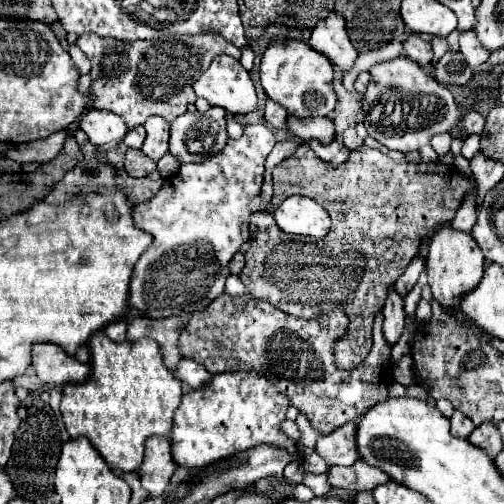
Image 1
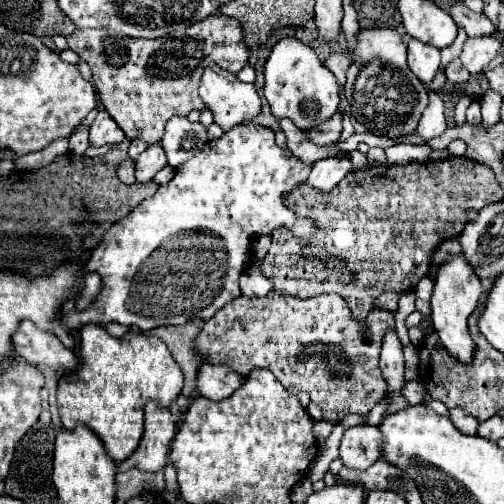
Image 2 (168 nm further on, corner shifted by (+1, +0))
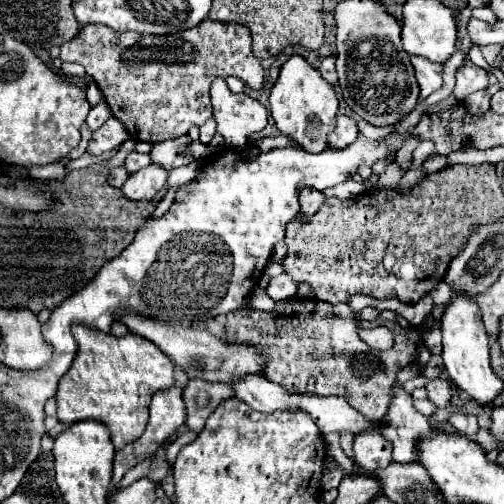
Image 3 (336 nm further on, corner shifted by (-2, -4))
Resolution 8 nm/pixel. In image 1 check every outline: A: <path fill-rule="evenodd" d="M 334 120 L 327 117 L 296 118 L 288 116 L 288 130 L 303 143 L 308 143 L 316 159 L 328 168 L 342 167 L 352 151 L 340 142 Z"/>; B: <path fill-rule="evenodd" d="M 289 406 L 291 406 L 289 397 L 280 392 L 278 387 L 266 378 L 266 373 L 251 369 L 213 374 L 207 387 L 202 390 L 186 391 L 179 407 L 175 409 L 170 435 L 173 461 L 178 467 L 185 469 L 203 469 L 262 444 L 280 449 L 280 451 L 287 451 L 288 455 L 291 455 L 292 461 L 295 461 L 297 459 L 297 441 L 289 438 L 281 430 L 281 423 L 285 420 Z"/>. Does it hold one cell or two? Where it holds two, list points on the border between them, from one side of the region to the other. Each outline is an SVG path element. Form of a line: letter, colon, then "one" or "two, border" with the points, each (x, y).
A: two, border (338, 137), (326, 144), (320, 143), (316, 139), (310, 139), (307, 142)
B: one

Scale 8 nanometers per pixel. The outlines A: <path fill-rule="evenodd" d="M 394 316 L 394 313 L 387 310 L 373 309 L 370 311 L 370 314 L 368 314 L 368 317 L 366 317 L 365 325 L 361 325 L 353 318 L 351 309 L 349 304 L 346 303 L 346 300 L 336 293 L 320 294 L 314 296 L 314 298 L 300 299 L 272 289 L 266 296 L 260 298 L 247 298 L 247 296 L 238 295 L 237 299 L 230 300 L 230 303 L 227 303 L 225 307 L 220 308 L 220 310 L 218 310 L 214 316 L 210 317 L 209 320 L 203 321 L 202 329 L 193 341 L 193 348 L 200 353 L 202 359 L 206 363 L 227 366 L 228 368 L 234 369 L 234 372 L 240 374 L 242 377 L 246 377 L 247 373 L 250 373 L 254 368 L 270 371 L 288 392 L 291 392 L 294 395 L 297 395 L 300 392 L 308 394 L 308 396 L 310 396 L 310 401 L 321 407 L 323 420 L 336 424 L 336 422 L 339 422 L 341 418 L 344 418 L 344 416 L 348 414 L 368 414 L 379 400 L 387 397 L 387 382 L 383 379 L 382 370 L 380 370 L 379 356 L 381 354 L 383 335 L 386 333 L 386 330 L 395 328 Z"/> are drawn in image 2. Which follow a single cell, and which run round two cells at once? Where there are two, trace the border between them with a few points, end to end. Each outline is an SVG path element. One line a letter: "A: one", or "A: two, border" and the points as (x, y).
A: one

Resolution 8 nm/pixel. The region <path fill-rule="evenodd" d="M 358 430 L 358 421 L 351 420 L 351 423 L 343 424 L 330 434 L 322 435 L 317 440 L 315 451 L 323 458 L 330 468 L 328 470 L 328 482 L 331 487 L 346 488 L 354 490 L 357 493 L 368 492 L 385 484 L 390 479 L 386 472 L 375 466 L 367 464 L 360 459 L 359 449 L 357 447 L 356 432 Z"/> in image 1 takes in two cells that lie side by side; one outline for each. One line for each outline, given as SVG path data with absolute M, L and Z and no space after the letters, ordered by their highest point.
M358 421L343 424L330 434L322 435L317 440L315 451L329 466L348 467L360 460L356 432Z
M359 460L353 466L331 466L328 470L328 482L331 487L346 488L357 493L368 492L385 484L390 479L386 472Z

